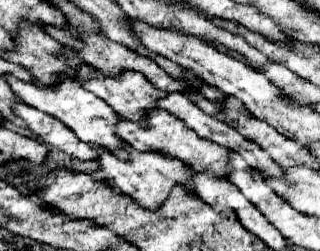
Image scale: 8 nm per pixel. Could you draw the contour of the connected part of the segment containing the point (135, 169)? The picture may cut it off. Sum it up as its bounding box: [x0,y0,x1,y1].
[93,142,193,208]

